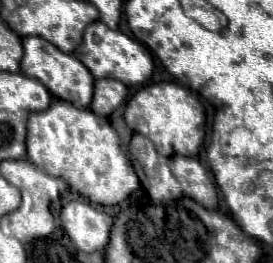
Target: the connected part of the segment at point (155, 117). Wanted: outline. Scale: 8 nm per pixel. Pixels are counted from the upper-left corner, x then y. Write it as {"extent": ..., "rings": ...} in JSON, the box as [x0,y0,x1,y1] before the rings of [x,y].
{"extent":[126,83,204,157],"rings":[[[156,83],[142,87],[126,105],[126,125],[148,137],[160,155],[190,155],[196,157],[204,139],[204,107],[198,97],[178,83]]]}

